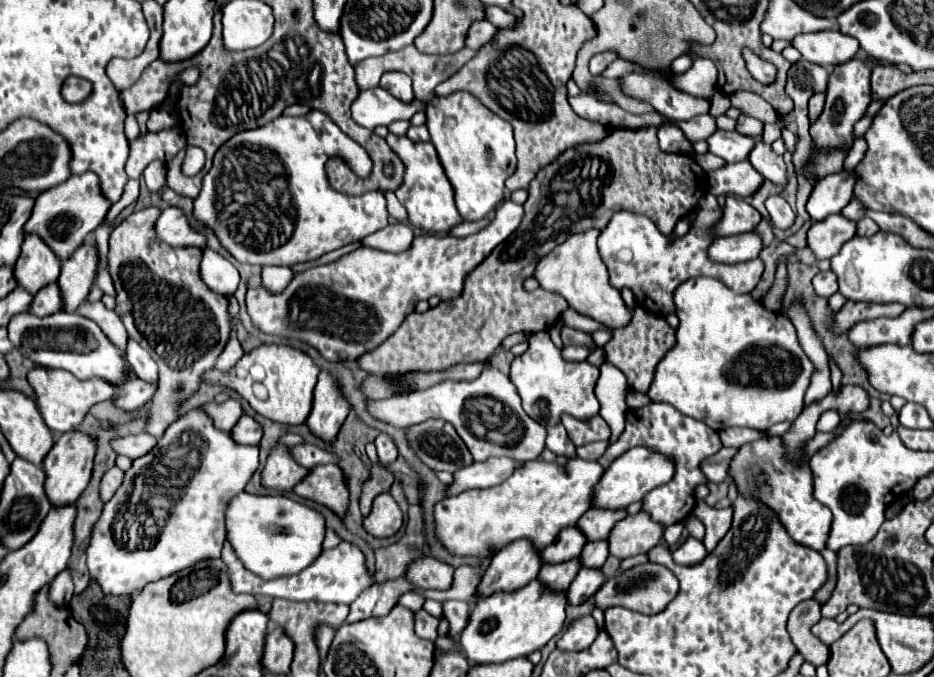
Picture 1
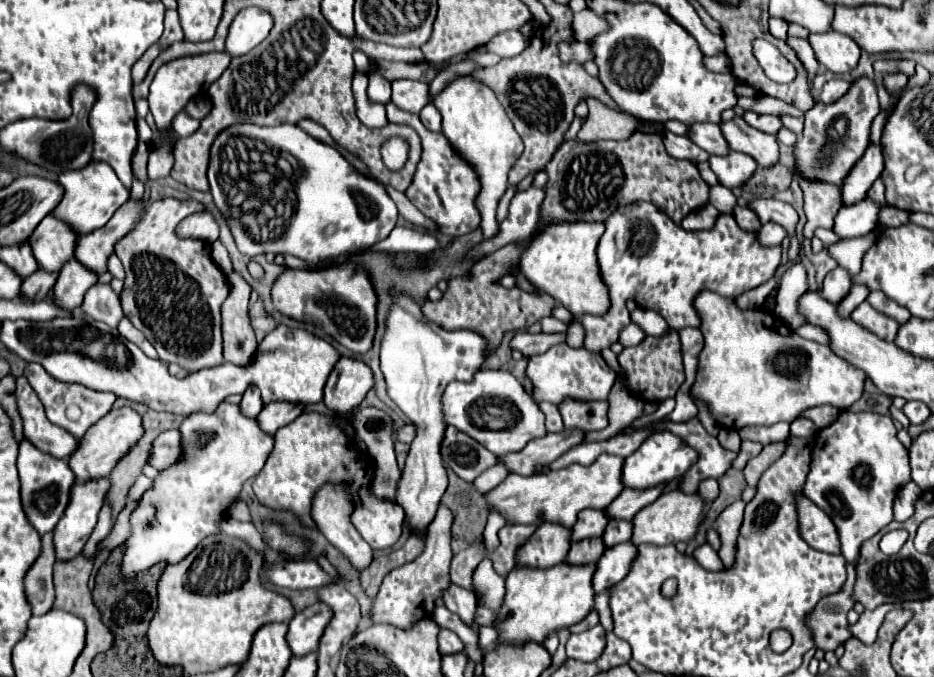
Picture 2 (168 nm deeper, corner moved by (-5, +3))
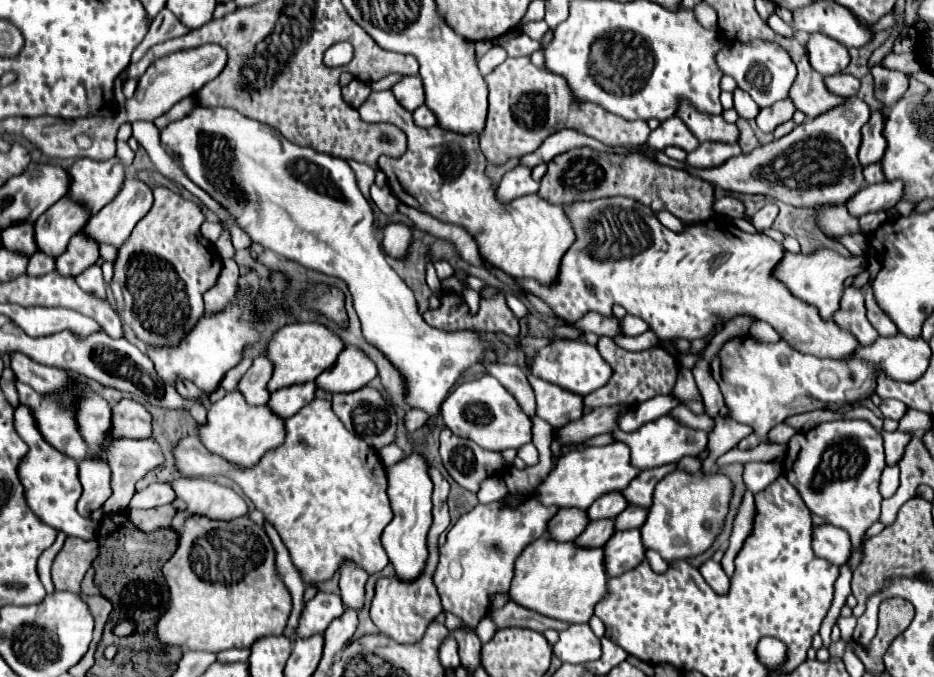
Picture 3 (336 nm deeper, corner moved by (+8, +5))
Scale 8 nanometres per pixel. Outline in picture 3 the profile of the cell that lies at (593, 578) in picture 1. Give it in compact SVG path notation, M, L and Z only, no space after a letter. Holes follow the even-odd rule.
M639 530L615 532L611 540L603 546L605 550L605 568L607 576L621 576L623 572L635 568L645 554L645 546L641 542Z

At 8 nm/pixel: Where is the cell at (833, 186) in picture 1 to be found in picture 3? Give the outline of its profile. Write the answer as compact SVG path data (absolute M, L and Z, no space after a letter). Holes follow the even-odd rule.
M871 112L869 122L863 126L863 142L859 146L859 162L865 168L867 164L875 164L883 158L885 152L885 138L881 134L883 130L883 114L881 112Z

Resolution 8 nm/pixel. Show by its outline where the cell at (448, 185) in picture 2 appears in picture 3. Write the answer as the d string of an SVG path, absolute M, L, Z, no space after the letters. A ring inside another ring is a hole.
M391 90L371 92L359 114L365 122L391 122L407 134L409 144L401 158L379 158L379 166L385 170L389 188L399 202L415 206L441 222L463 226L479 242L483 256L509 276L555 284L559 260L563 260L563 252L575 242L575 228L561 206L553 206L537 194L521 196L507 206L499 204L495 188L485 176L487 160L479 148L479 140L475 136L447 132L439 126L417 128L411 112L397 104Z

